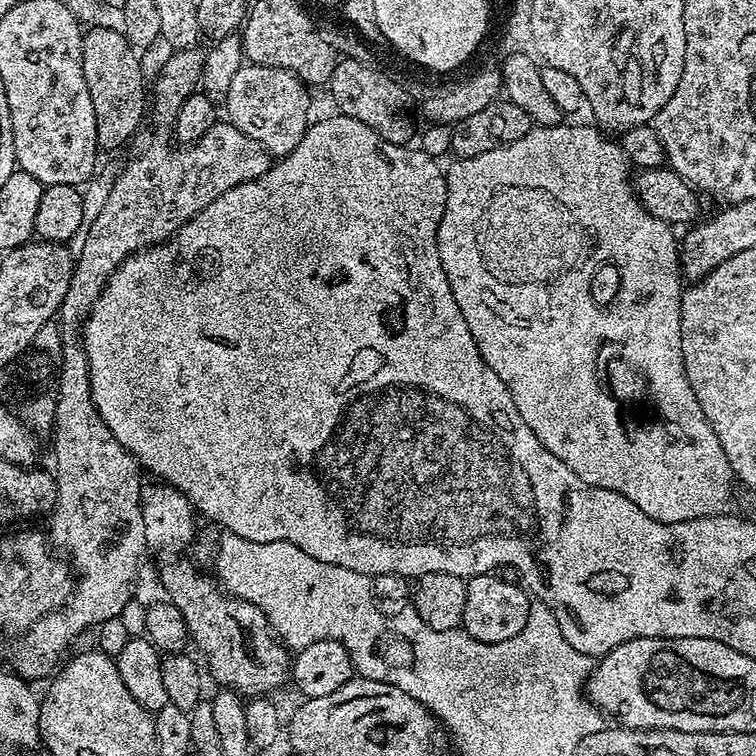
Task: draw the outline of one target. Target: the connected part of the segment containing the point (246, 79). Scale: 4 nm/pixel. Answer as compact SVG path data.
M247 63L239 68L237 74L234 74L233 81L230 82L224 111L228 114L227 119L230 124L262 145L274 158L279 158L292 153L308 131L311 119L309 92L311 92L309 87L290 71L282 70L280 67Z

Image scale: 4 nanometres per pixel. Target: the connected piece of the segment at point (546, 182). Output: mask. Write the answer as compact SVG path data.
M565 122L549 128L534 126L525 136L518 138L518 142L510 142L498 150L486 150L486 154L478 154L474 158L456 160L453 168L447 169L446 210L436 239L438 258L442 262L442 270L446 270L446 282L450 282L454 302L458 302L462 318L466 318L466 326L470 326L470 334L474 334L474 342L486 366L506 382L514 398L514 406L518 406L518 414L522 414L522 422L526 422L526 426L534 430L538 442L542 442L554 458L566 462L582 482L614 490L630 498L642 514L663 524L690 522L694 518L727 513L734 485L732 467L726 458L726 450L722 450L722 442L718 442L718 434L714 434L706 414L702 414L702 406L698 406L698 398L694 398L682 358L685 285L680 270L678 236L672 233L675 232L673 225L654 218L642 206L634 187L633 169L621 145L612 138L600 140L601 129L588 124Z

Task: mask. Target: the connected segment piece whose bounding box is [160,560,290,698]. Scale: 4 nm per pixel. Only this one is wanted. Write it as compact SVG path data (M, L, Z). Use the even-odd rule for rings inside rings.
M176 560L173 564L168 564L164 569L160 572L160 584L164 587L163 594L169 601L172 602L174 606L178 608L182 612L183 617L186 620L186 626L188 627L188 635L190 637L191 643L195 645L197 644L200 647L200 652L204 655L203 663L206 665L208 663L208 668L212 671L212 676L214 679L220 683L220 686L223 686L225 689L240 693L241 697L244 698L253 698L253 697L267 697L269 694L272 694L272 691L275 688L280 688L290 676L290 652L289 649L285 648L283 644L280 643L275 632L272 631L272 627L268 624L268 619L262 614L262 610L258 610L258 606L254 606L250 602L246 602L245 600L238 600L228 595L227 592L224 591L223 587L218 586L217 581L213 579L211 575L203 576L202 573L199 572L198 569L195 568L194 565L191 564L188 560Z

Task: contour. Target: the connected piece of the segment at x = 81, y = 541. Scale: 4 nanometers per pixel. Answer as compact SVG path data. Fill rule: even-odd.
M69 340L68 344L74 347L68 348L65 357L64 380L56 384L56 413L50 436L52 452L56 455L56 506L50 516L50 540L61 553L68 552L67 559L74 573L74 587L63 606L55 612L46 613L41 620L34 622L31 628L21 631L15 637L17 640L12 648L10 668L17 676L29 682L37 682L36 680L42 679L43 676L51 677L65 659L64 651L67 648L69 650L75 637L83 631L95 629L102 622L115 616L120 617L126 602L130 602L137 595L136 583L139 582L140 571L144 568L144 555L150 551L146 538L146 522L142 522L140 505L141 466L125 450L122 442L118 442L118 438L110 434L110 426L102 422L102 414L98 412L98 406L94 406L90 390L90 366L83 347L78 340Z

